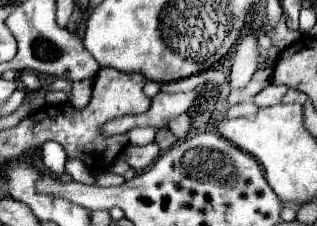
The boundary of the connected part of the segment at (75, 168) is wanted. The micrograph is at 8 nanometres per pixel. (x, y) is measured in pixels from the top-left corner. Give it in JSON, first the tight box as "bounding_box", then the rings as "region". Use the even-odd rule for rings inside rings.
{"bounding_box":[67,159,95,183],"region":[[[69,159],[69,161],[67,161],[67,173],[69,173],[75,181],[81,181],[81,183],[95,183],[93,173],[87,171],[87,167],[85,167],[83,161]]]}

